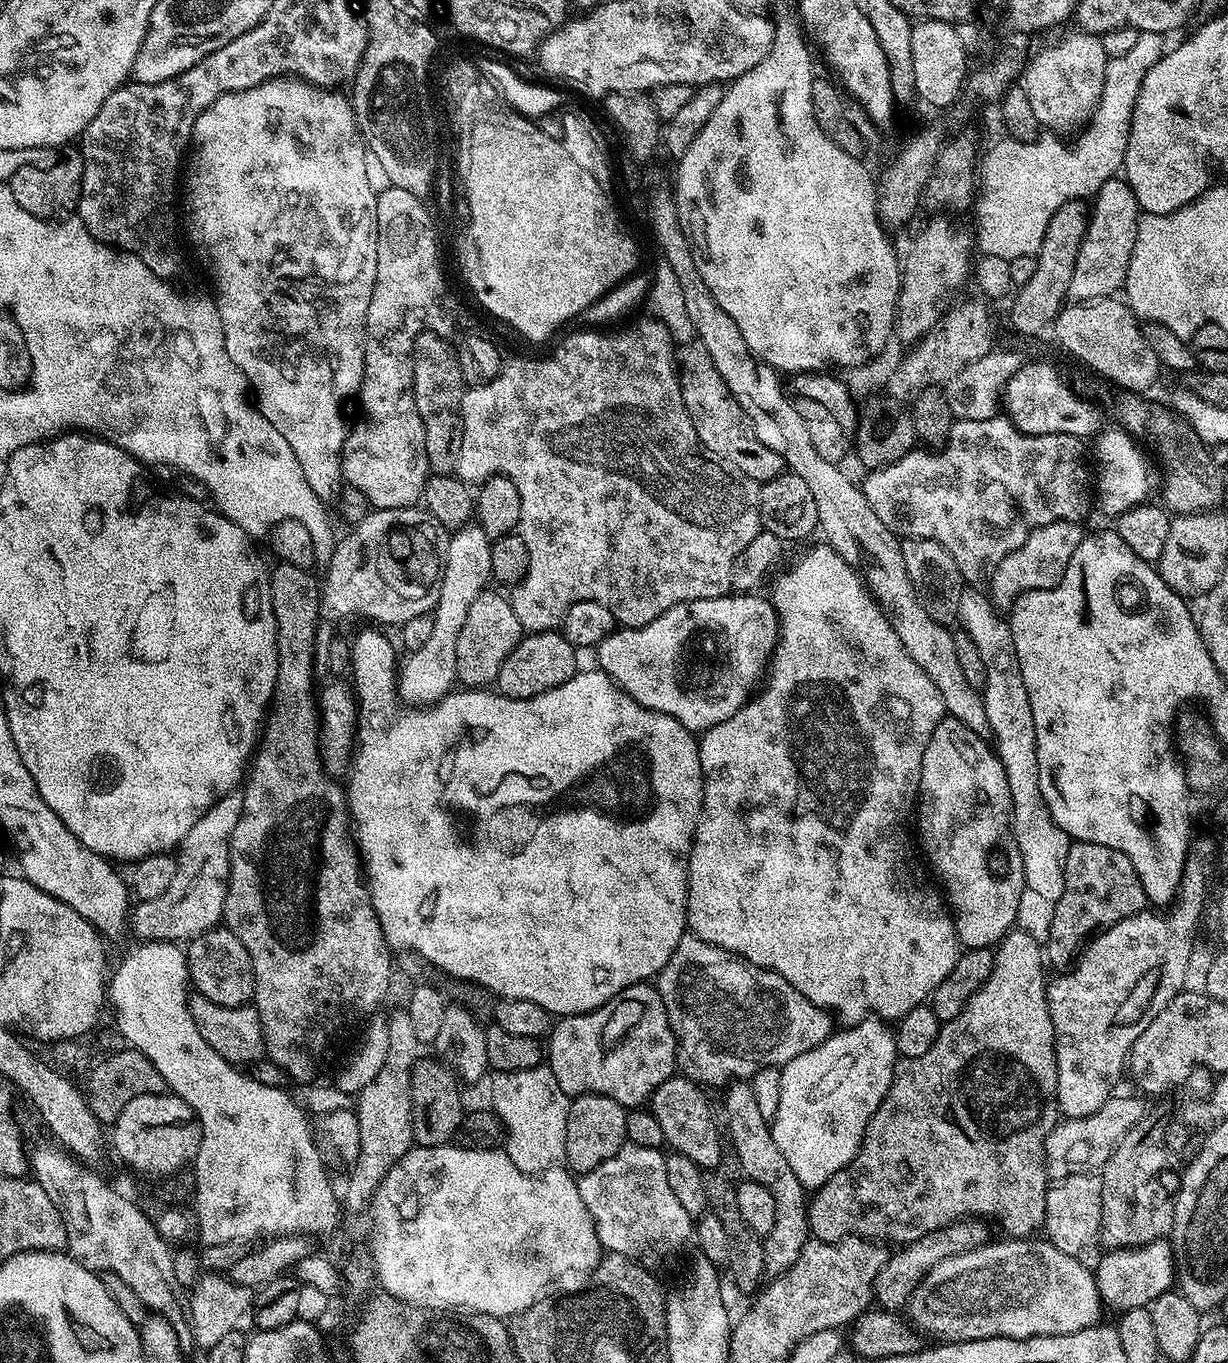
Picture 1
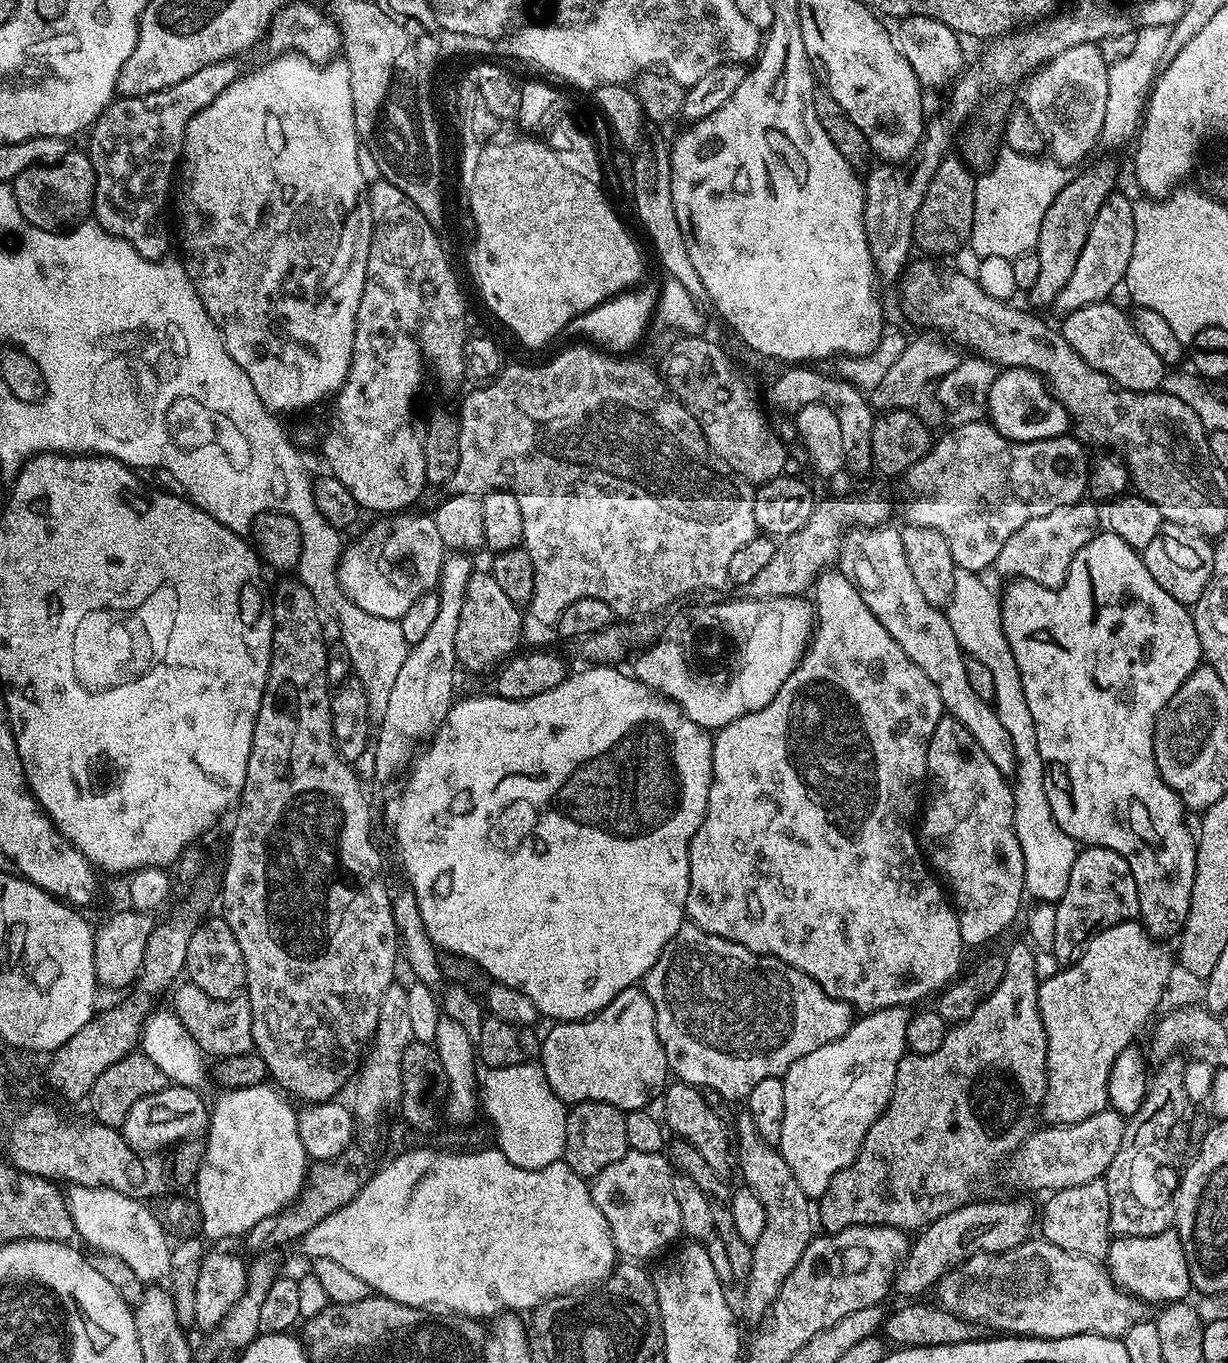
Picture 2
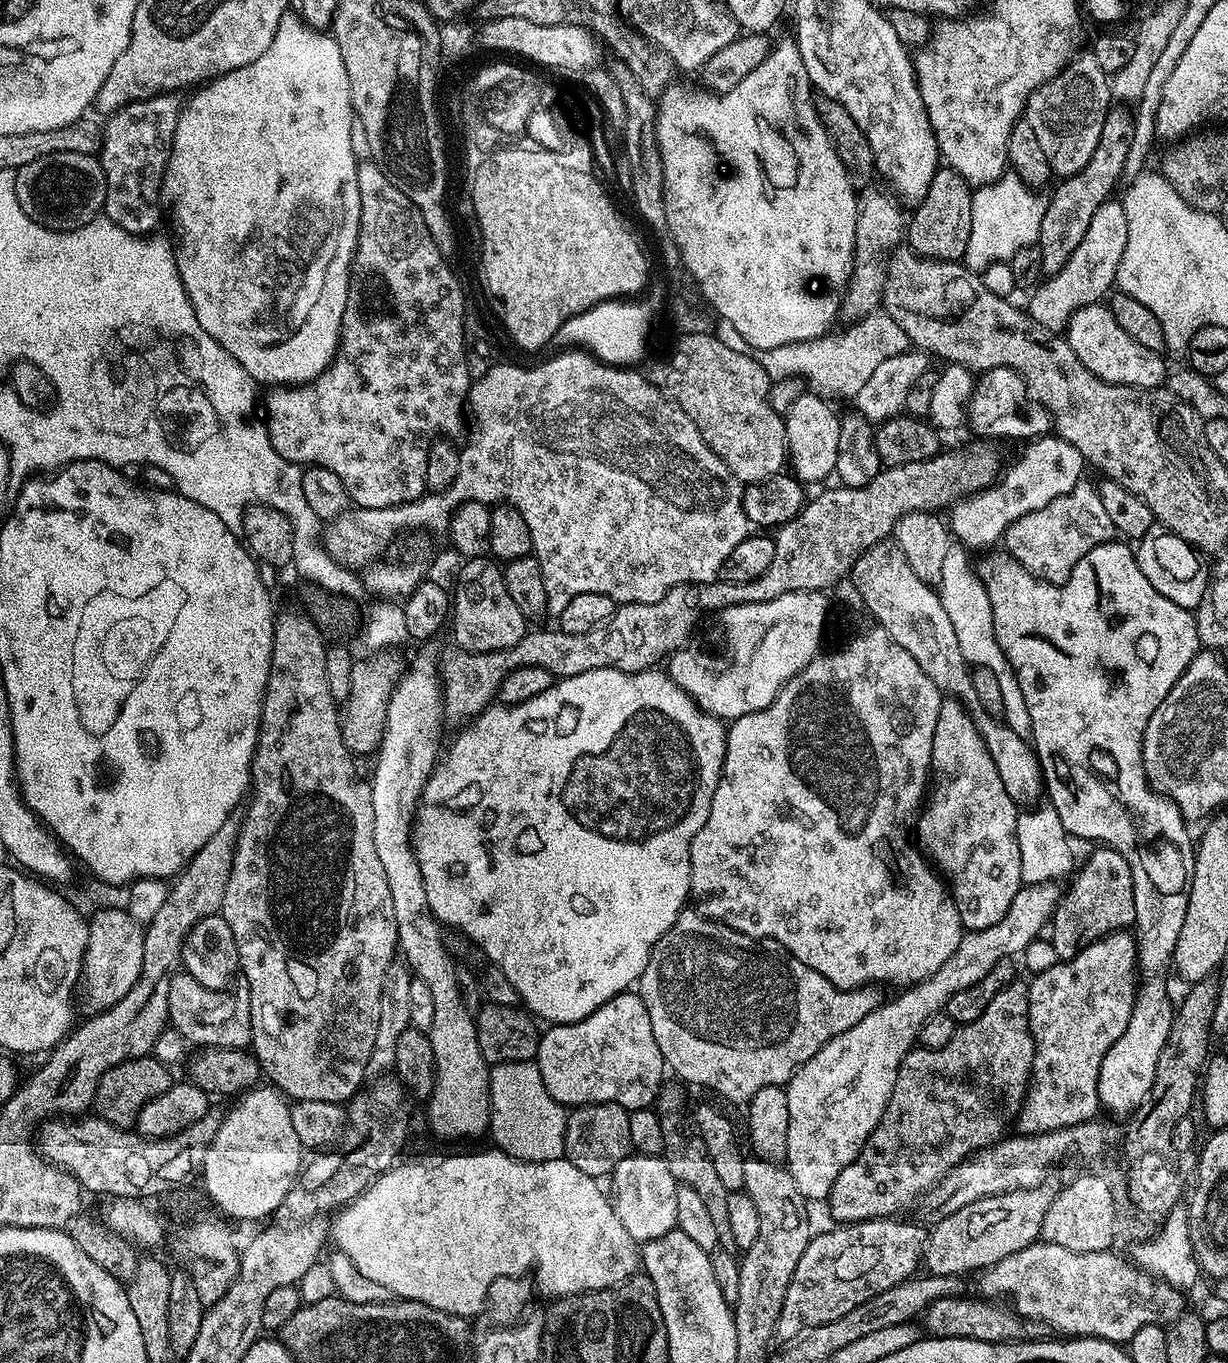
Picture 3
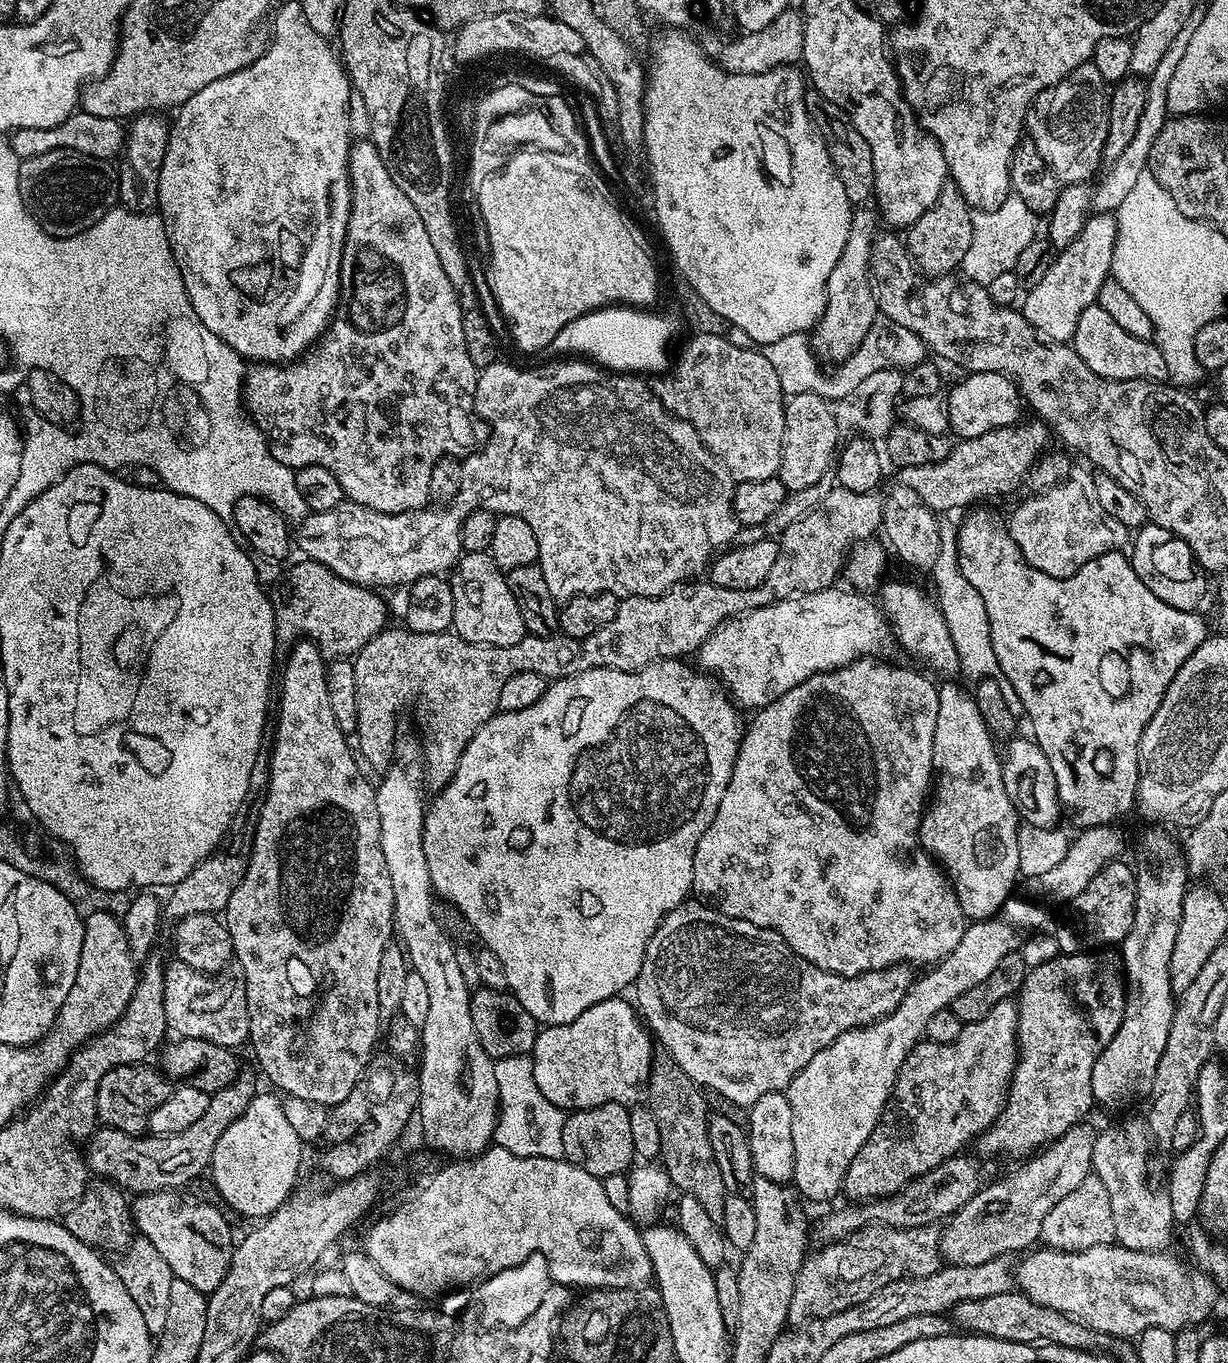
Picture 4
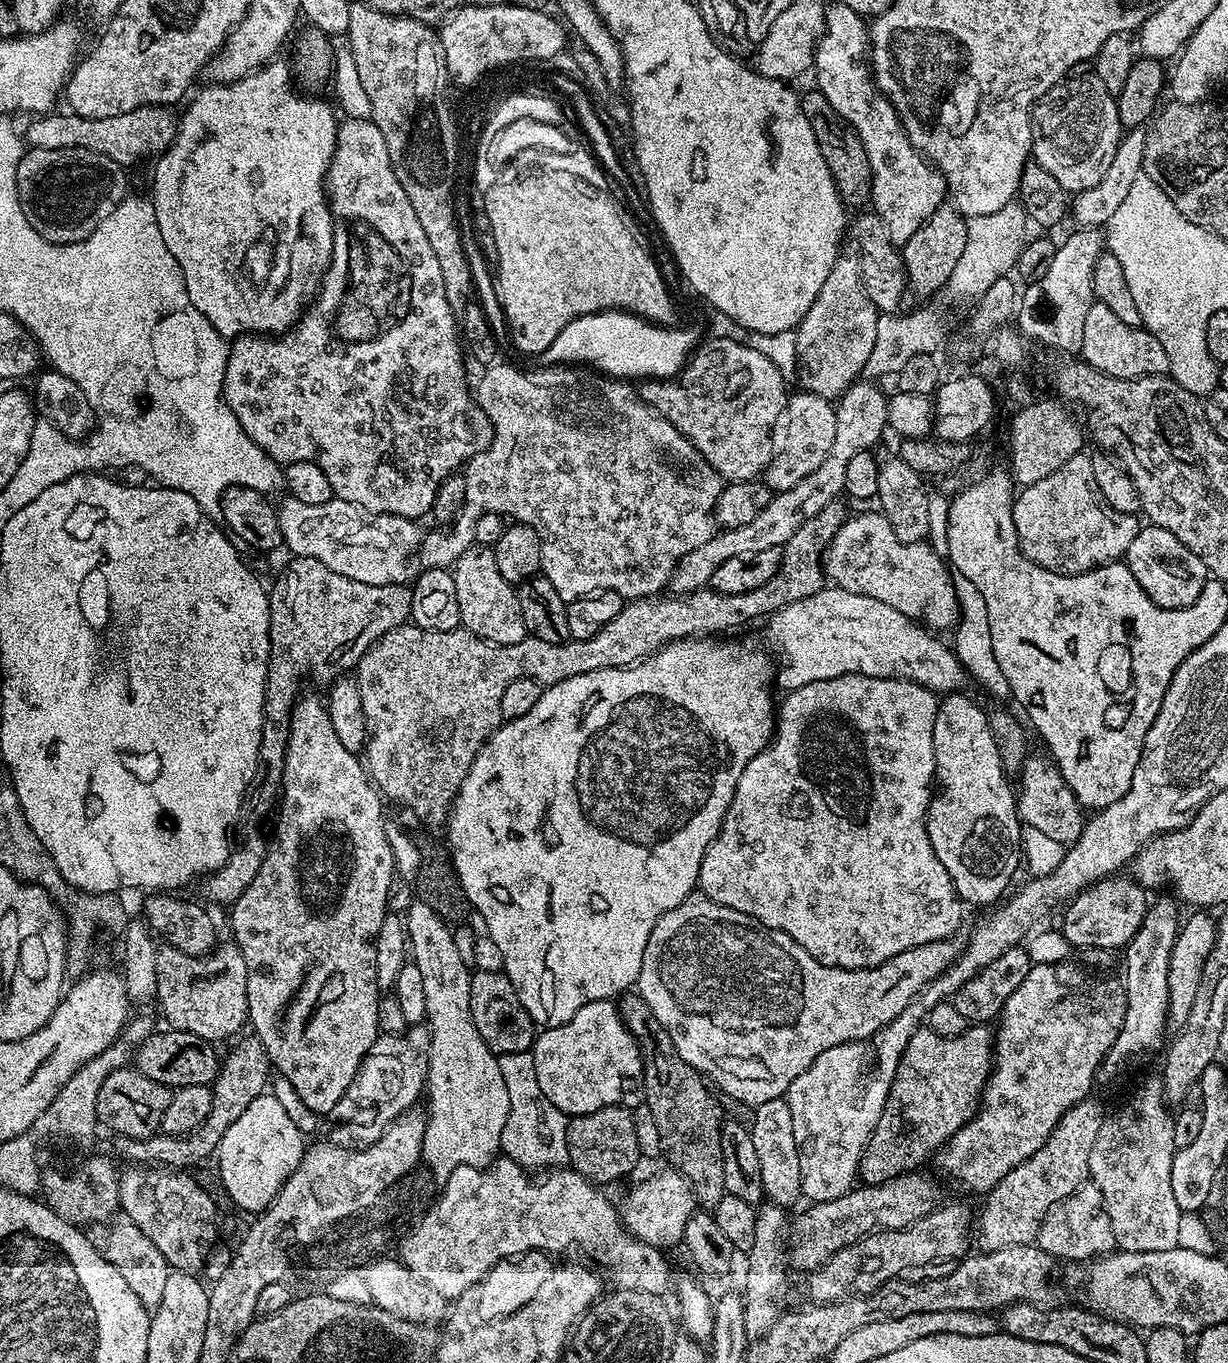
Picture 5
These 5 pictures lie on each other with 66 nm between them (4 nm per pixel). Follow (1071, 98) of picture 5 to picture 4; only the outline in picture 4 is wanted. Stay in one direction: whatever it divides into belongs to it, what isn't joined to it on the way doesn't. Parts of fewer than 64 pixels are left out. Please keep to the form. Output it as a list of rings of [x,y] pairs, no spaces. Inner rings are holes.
[[[1089,62],[1079,64],[1069,76],[1032,99],[1026,121],[1027,139],[1038,146],[1038,154],[1046,158],[1046,166],[1054,170],[1061,185],[1083,184],[1091,181],[1096,171],[1101,171],[1108,137],[1109,95],[1102,74],[1098,74],[1096,67]]]

